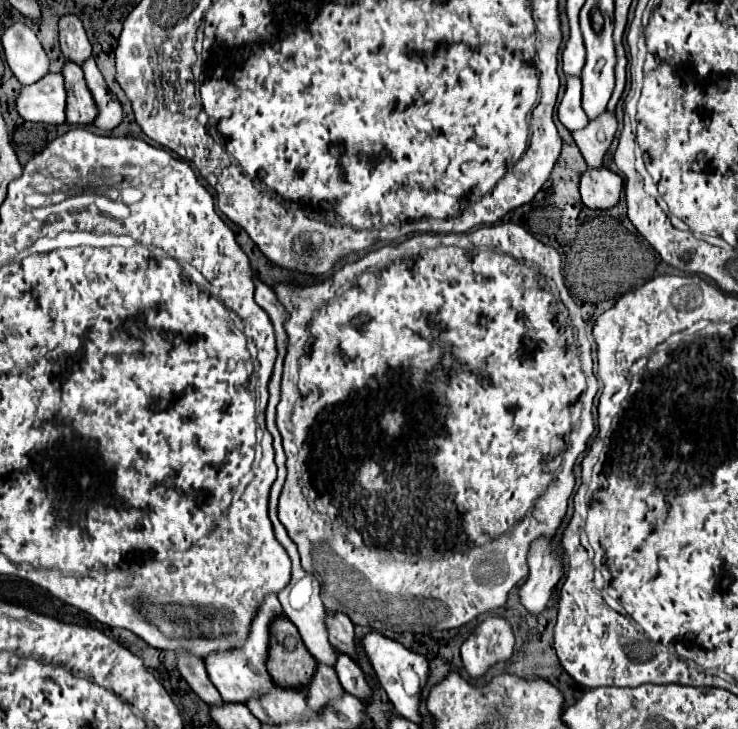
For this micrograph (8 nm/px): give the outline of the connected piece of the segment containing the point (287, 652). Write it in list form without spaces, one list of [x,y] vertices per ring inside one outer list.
[[[275,620],[271,626],[271,648],[267,670],[275,684],[285,684],[287,688],[297,688],[313,676],[317,662],[305,648],[297,628],[291,620]]]

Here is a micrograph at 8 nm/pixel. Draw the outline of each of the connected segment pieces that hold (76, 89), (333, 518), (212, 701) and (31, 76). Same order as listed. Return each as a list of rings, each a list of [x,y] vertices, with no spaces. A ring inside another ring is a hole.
[[[67,62],[63,76],[67,88],[67,124],[93,124],[97,118],[97,104],[93,104],[93,96],[85,84],[81,68]]]
[[[507,222],[485,226],[469,234],[417,234],[399,246],[383,246],[365,254],[357,262],[345,264],[323,282],[315,282],[311,286],[275,284],[273,290],[291,314],[285,324],[289,334],[289,352],[286,354],[285,378],[281,384],[281,399],[277,406],[277,427],[281,430],[283,448],[289,456],[287,480],[279,496],[279,520],[285,526],[289,538],[297,544],[305,572],[313,574],[321,582],[321,600],[327,612],[343,612],[351,618],[353,624],[369,626],[375,632],[423,632],[457,628],[471,622],[483,612],[501,608],[507,602],[509,590],[517,582],[525,580],[529,574],[527,552],[531,542],[539,536],[553,536],[559,528],[567,510],[567,500],[575,486],[575,460],[585,450],[585,444],[589,440],[587,436],[592,436],[595,431],[592,408],[597,393],[597,379],[592,370],[592,341],[587,335],[586,324],[581,320],[580,308],[565,286],[560,254],[557,254],[555,248],[535,240],[523,226]],[[443,358],[451,358],[451,364],[445,364]],[[417,362],[421,366],[421,372],[425,372],[425,380],[419,380],[419,384],[411,372]],[[389,410],[403,410],[407,416],[407,426],[397,438],[385,434],[379,426],[379,418]],[[537,500],[539,512],[533,512]]]
[[[177,652],[177,670],[181,672],[183,680],[189,684],[189,688],[207,704],[207,706],[221,706],[223,700],[217,692],[217,688],[211,684],[203,660],[195,656],[187,656]]]
[[[15,22],[3,32],[1,40],[5,48],[5,60],[23,86],[41,80],[41,76],[49,72],[49,58],[31,28]]]

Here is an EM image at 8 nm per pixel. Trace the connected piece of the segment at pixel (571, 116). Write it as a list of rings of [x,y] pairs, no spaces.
[[[567,76],[567,90],[557,116],[561,124],[571,132],[581,130],[589,124],[589,118],[581,108],[581,80],[577,76]]]

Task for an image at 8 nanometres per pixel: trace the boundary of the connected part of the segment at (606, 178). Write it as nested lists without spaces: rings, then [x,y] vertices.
[[[607,168],[587,170],[581,176],[581,198],[591,210],[609,210],[617,206],[623,192],[623,178]]]

